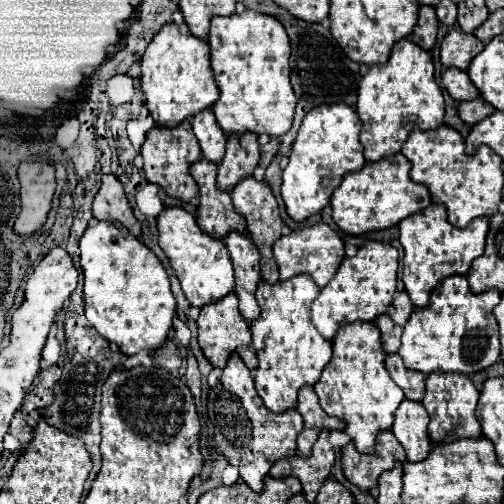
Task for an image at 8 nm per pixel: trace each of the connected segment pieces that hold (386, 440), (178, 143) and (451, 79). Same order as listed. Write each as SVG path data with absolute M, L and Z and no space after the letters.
M392 432L378 434L374 454L356 452L354 444L342 448L342 470L346 478L364 492L376 488L378 476L386 470L392 470L398 462L406 462L406 454Z
M182 122L176 128L152 128L142 144L142 158L144 158L144 176L148 182L160 186L168 196L178 198L182 202L192 202L198 196L198 186L190 176L190 166L200 160L198 140L192 132L190 122Z
M450 68L442 74L442 86L448 90L448 94L454 100L474 100L478 98L478 90L474 90L474 84L470 84L468 72L460 68Z

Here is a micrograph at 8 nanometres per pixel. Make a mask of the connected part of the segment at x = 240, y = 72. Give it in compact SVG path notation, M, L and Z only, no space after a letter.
M244 10L242 14L226 18L216 16L216 20L210 26L208 46L210 46L210 64L214 80L220 90L220 98L212 106L212 112L222 132L224 134L254 132L254 134L268 134L270 138L286 134L292 128L296 96L290 86L290 68L288 68L290 42L284 26L274 16L264 16L254 10Z

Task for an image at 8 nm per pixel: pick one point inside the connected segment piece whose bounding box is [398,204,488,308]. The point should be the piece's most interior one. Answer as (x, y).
(433, 249)

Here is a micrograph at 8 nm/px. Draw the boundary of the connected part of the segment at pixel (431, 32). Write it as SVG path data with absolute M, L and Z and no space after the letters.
M420 6L420 18L418 24L410 36L410 40L414 44L418 44L424 50L430 50L436 42L436 34L438 34L438 20L436 20L436 12L430 6Z

